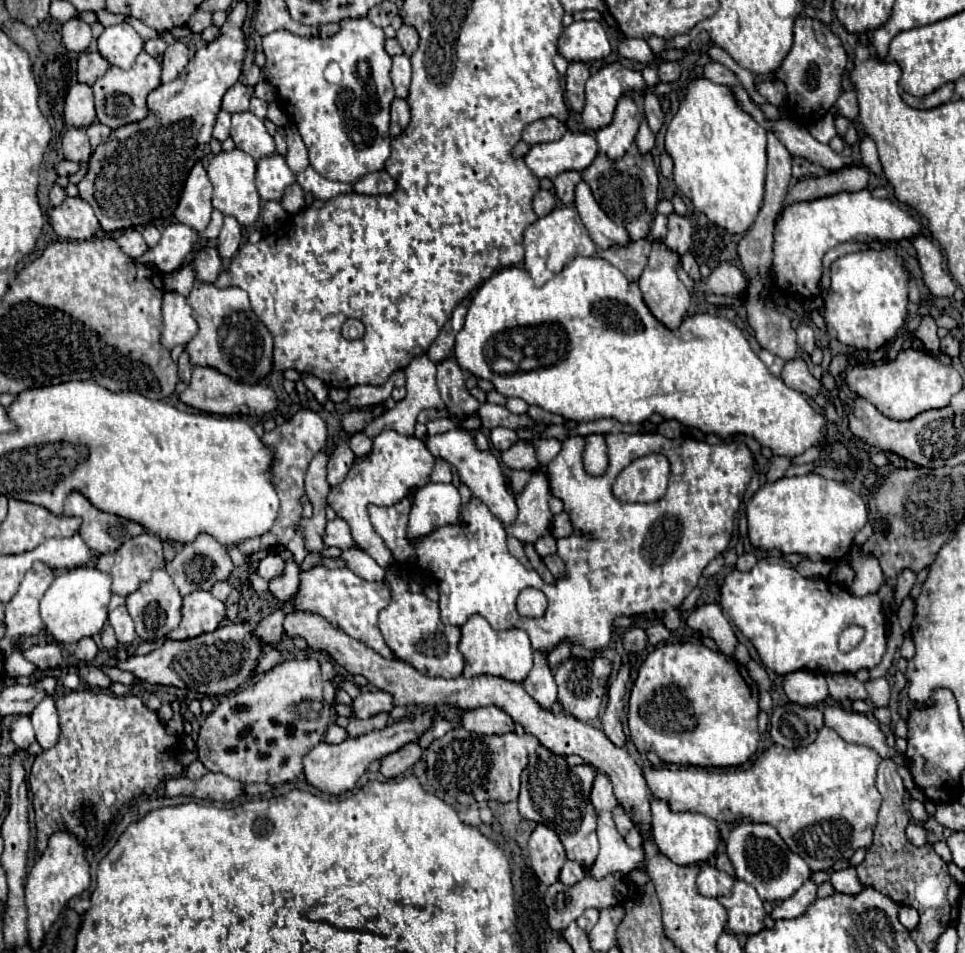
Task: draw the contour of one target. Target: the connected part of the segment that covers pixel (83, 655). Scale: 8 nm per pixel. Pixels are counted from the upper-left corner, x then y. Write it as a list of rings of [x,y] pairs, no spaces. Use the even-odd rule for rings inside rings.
[[[82,638],[82,640],[78,642],[78,646],[76,646],[74,656],[76,656],[78,660],[82,660],[82,662],[92,662],[94,656],[96,656],[96,652],[98,652],[96,642],[94,642],[92,638]]]

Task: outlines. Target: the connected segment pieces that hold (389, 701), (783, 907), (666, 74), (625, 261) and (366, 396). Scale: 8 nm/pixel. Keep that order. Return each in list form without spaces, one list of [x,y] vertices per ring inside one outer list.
[[[366,690],[354,702],[354,718],[370,718],[380,712],[390,712],[394,708],[394,698],[384,690]]]
[[[810,880],[810,898],[788,898],[788,900],[780,902],[780,906],[776,906],[772,910],[772,918],[774,920],[778,920],[778,918],[798,918],[816,900],[816,890],[818,890],[816,882]]]
[[[662,62],[660,66],[658,66],[658,80],[660,82],[676,82],[678,78],[680,78],[680,66],[676,64],[676,62]]]
[[[650,240],[628,242],[626,246],[610,246],[606,250],[598,250],[596,256],[614,264],[628,280],[638,280],[642,270],[646,268],[646,260],[650,256]]]
[[[398,370],[396,378],[390,378],[386,382],[386,386],[352,386],[348,392],[348,402],[352,408],[372,408],[378,406],[380,402],[386,402],[386,398],[390,398],[390,392],[394,390],[394,386],[404,386],[404,372]]]

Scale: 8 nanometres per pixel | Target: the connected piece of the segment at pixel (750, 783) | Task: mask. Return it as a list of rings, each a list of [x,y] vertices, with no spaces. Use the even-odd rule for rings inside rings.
[[[822,728],[818,732],[818,738],[798,750],[786,750],[780,744],[764,750],[760,758],[754,762],[748,770],[702,770],[702,768],[642,768],[642,774],[646,778],[646,784],[652,792],[652,796],[658,796],[658,800],[666,800],[674,812],[700,812],[704,816],[710,816],[716,822],[766,822],[772,824],[780,836],[786,840],[788,848],[796,852],[800,858],[804,858],[812,872],[828,870],[838,860],[848,860],[854,856],[858,848],[870,848],[872,844],[872,832],[878,818],[880,808],[880,792],[874,786],[876,780],[876,768],[882,758],[866,746],[844,742],[834,730]]]

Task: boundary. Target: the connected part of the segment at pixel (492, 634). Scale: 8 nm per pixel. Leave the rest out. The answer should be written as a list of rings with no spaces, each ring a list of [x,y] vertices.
[[[474,614],[460,630],[462,630],[462,638],[460,638],[458,650],[464,656],[462,676],[472,678],[480,674],[492,674],[492,676],[500,676],[512,682],[522,682],[526,674],[530,672],[534,656],[532,656],[530,638],[526,636],[526,632],[522,632],[522,628],[510,628],[510,630],[496,632],[490,628],[490,624],[482,616]]]

